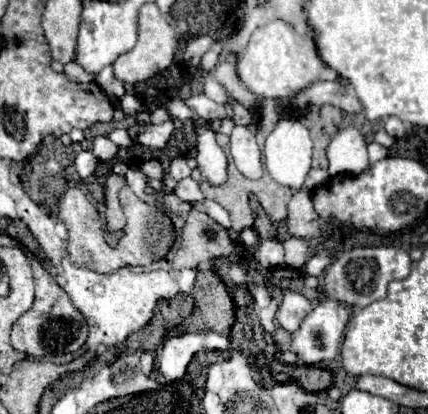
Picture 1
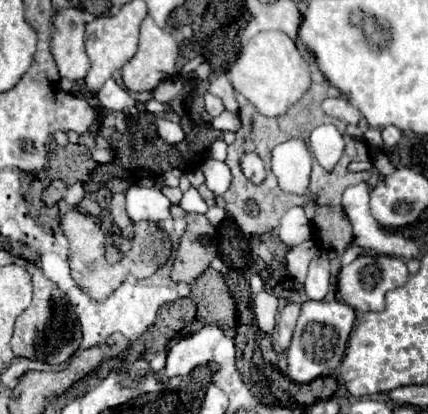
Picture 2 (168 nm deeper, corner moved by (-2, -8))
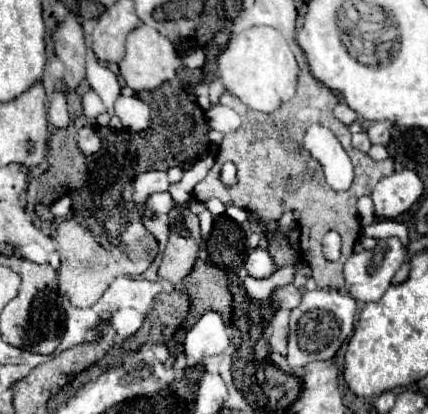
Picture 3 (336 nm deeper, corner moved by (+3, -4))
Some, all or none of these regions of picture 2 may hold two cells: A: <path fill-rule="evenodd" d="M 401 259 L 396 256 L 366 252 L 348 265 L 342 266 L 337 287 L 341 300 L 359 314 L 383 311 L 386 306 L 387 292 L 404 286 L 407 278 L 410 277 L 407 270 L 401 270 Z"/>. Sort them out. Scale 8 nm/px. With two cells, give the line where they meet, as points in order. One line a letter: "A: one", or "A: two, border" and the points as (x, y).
A: one

